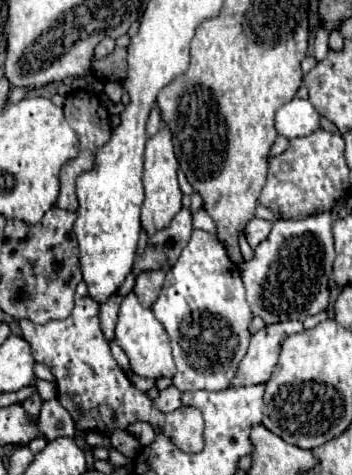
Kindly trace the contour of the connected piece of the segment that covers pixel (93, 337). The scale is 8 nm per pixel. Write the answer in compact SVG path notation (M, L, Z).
M85 282L77 286L75 306L71 316L65 320L49 320L45 324L35 324L31 320L21 320L21 334L33 348L33 358L45 364L57 384L57 400L71 414L75 422L75 442L79 448L93 452L93 448L83 440L85 432L111 434L113 430L125 430L133 422L149 422L155 432L162 431L180 450L187 453L200 452L204 447L203 416L197 408L181 406L175 412L159 412L153 400L137 390L125 372L117 366L111 356L109 342L103 338L99 324L99 304L91 300Z

